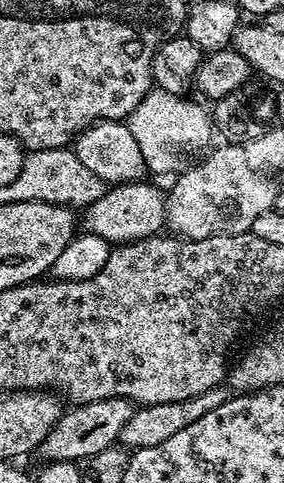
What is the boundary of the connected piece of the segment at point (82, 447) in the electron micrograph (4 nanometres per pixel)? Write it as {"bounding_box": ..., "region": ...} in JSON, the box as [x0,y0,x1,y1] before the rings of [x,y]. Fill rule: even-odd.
{"bounding_box":[39,399,135,464],"region":[[[104,399],[70,406],[61,414],[59,421],[47,433],[41,442],[39,455],[45,461],[71,462],[76,464],[82,459],[91,457],[91,453],[99,453],[103,449],[114,446],[123,433],[123,425],[131,421],[135,407],[127,399]],[[70,410],[70,411],[69,411]]]}

